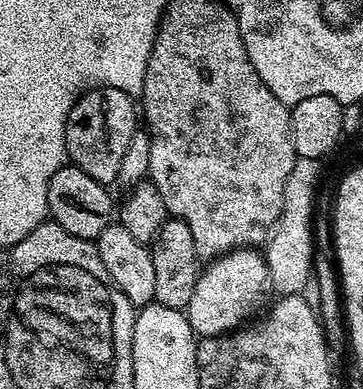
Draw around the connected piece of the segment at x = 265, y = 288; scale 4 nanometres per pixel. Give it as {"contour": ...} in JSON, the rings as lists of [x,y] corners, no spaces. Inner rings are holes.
{"contour":[[[236,249],[211,261],[195,284],[186,309],[193,332],[199,337],[223,335],[257,315],[271,287],[268,264],[255,249]]]}

